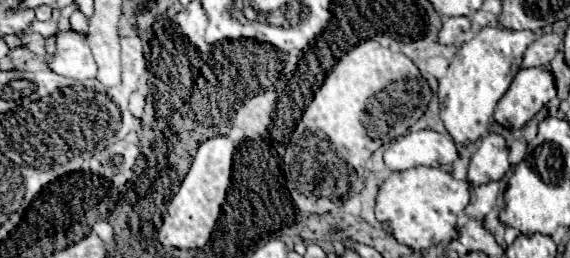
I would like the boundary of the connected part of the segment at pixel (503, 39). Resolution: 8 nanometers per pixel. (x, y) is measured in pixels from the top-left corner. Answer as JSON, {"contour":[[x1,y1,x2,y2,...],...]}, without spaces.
{"contour":[[482,28,456,52,446,76,438,80,438,100,440,120,458,148,478,142,488,132,494,108,520,70,522,56,532,40,534,36,528,30,512,32,506,28]]}

